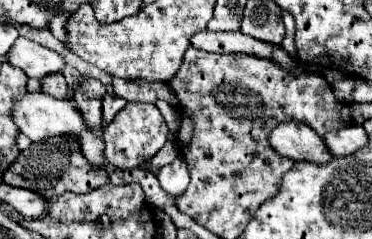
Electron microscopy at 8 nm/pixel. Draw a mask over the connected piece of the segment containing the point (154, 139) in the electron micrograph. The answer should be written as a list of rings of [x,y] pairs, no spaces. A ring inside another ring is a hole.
[[[127,104],[115,116],[115,120],[105,126],[105,134],[105,150],[107,158],[111,158],[111,164],[119,166],[121,170],[131,170],[147,164],[157,154],[157,150],[163,148],[169,138],[169,128],[155,104]]]

